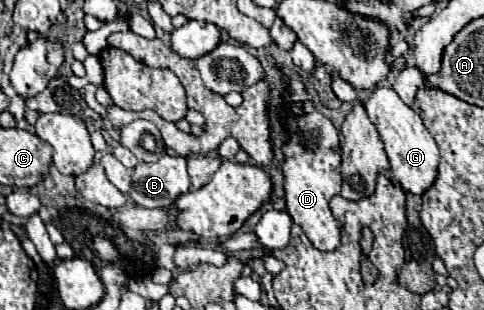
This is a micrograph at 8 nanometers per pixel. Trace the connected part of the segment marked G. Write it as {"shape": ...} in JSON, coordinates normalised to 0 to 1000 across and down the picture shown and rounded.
{"shape":[[[798,277],[769,290],[752,329],[752,348],[756,348],[764,387],[773,394],[773,406],[785,419],[785,439],[793,452],[798,497],[806,516],[810,568],[826,587],[835,619],[876,626],[901,574],[909,497],[905,497],[905,471],[901,471],[893,432],[880,419],[876,394],[872,394],[872,381],[851,348],[843,348],[810,284],[798,284]]]}

